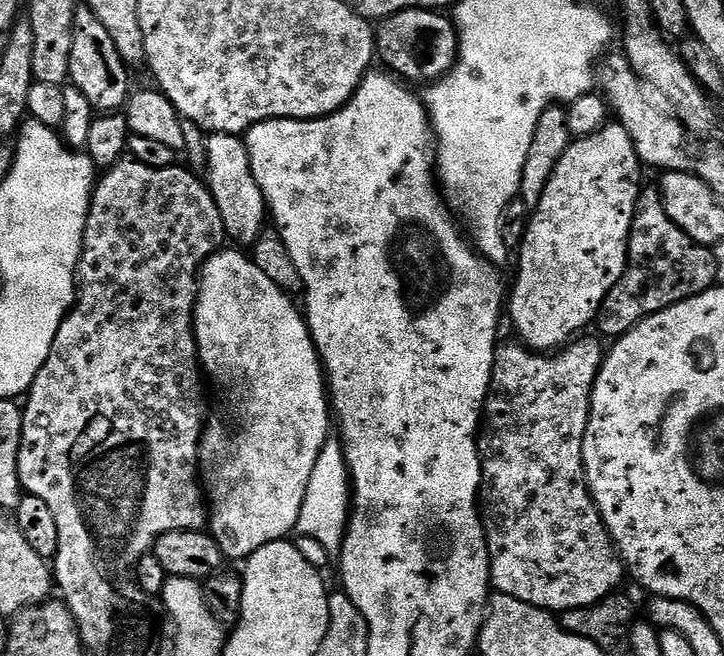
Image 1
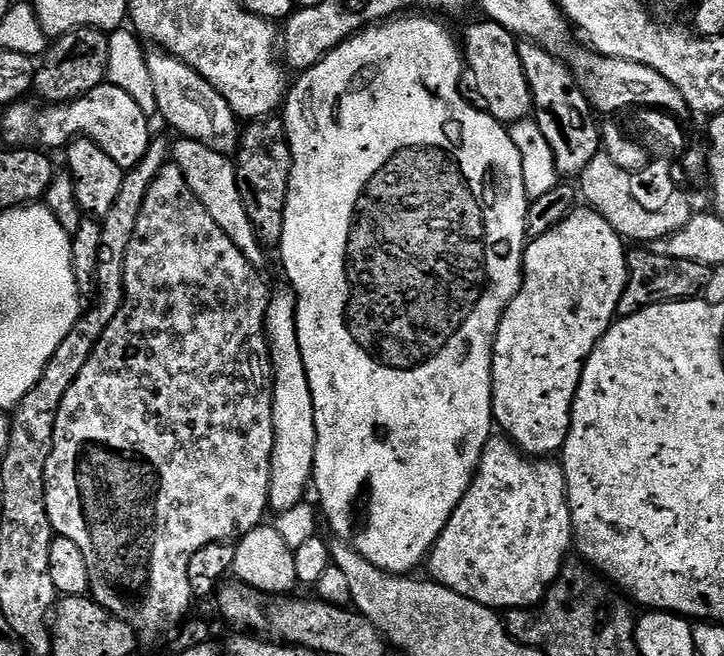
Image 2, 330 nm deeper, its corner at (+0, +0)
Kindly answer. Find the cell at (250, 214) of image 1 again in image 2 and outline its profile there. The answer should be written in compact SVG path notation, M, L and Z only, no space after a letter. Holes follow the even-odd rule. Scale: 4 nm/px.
M152 50L147 53L147 62L150 70L151 81L154 84L154 95L157 99L157 110L161 117L173 128L180 132L181 137L189 140L197 140L214 150L225 154L232 154L238 148L238 117L232 112L232 108L186 62L182 62L177 56L171 56L163 50Z

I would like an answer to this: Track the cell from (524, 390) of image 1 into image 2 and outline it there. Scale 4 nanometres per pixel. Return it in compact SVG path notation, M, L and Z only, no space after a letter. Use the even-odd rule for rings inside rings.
M496 434L482 450L472 485L437 538L427 557L426 568L432 571L430 576L435 583L487 608L534 608L560 577L560 571L569 559L568 551L571 553L573 548L572 515L563 463L552 458L525 456L507 436Z

